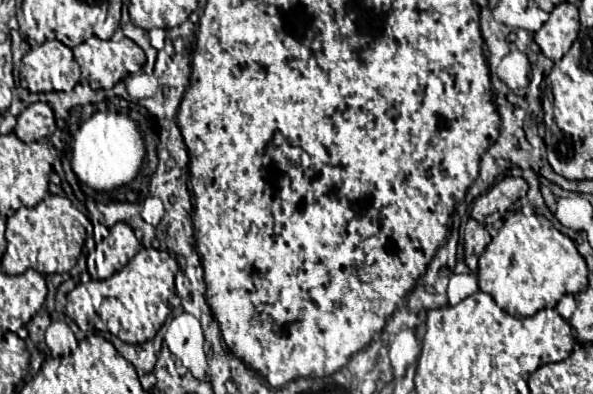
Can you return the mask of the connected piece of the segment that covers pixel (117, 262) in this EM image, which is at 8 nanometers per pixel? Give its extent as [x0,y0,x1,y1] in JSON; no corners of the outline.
[85,223,141,280]

